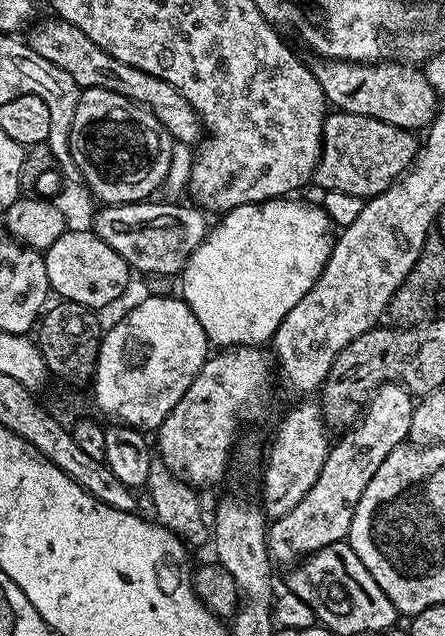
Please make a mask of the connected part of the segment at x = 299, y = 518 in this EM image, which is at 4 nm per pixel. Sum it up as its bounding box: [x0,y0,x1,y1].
[268,382,413,565]

